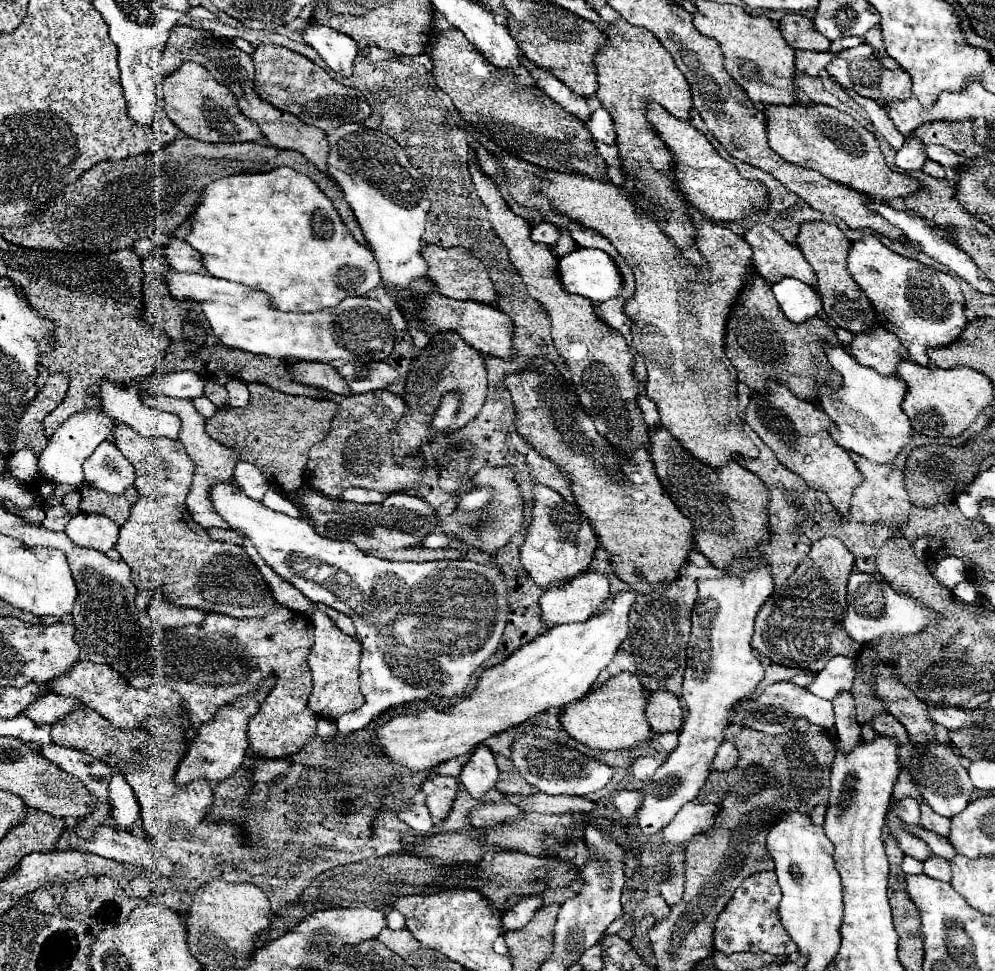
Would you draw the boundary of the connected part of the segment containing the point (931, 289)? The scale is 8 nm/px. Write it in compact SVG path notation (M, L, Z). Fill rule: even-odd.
M863 235L861 239L851 241L847 269L861 291L869 297L877 323L895 333L907 349L909 359L919 365L929 365L925 353L927 347L953 343L967 325L967 317L963 313L963 293L951 275L893 253L875 235Z

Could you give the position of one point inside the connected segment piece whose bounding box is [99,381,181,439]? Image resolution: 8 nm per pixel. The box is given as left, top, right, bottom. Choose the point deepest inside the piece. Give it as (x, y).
(123, 404)

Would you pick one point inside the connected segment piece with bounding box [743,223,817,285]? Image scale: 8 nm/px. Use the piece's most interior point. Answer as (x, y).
(773, 257)

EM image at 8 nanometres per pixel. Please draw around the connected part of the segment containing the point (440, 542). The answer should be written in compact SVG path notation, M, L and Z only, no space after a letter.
M427 535L425 541L419 543L419 547L427 547L427 549L437 549L437 547L447 547L455 543L453 537L445 537L445 535Z

